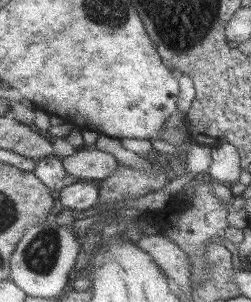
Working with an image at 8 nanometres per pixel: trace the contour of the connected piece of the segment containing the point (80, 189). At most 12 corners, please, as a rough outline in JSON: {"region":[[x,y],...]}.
{"region":[[79,180],[57,193],[77,215],[91,213],[99,184]]}

